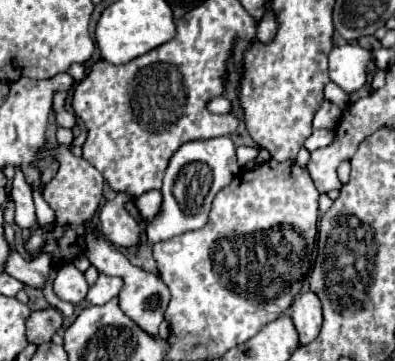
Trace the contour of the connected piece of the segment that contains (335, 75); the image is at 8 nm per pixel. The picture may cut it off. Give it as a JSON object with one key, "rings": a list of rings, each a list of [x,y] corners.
{"rings":[[[359,44],[335,46],[329,54],[329,78],[347,94],[359,90],[365,84],[367,64],[371,54]]]}

